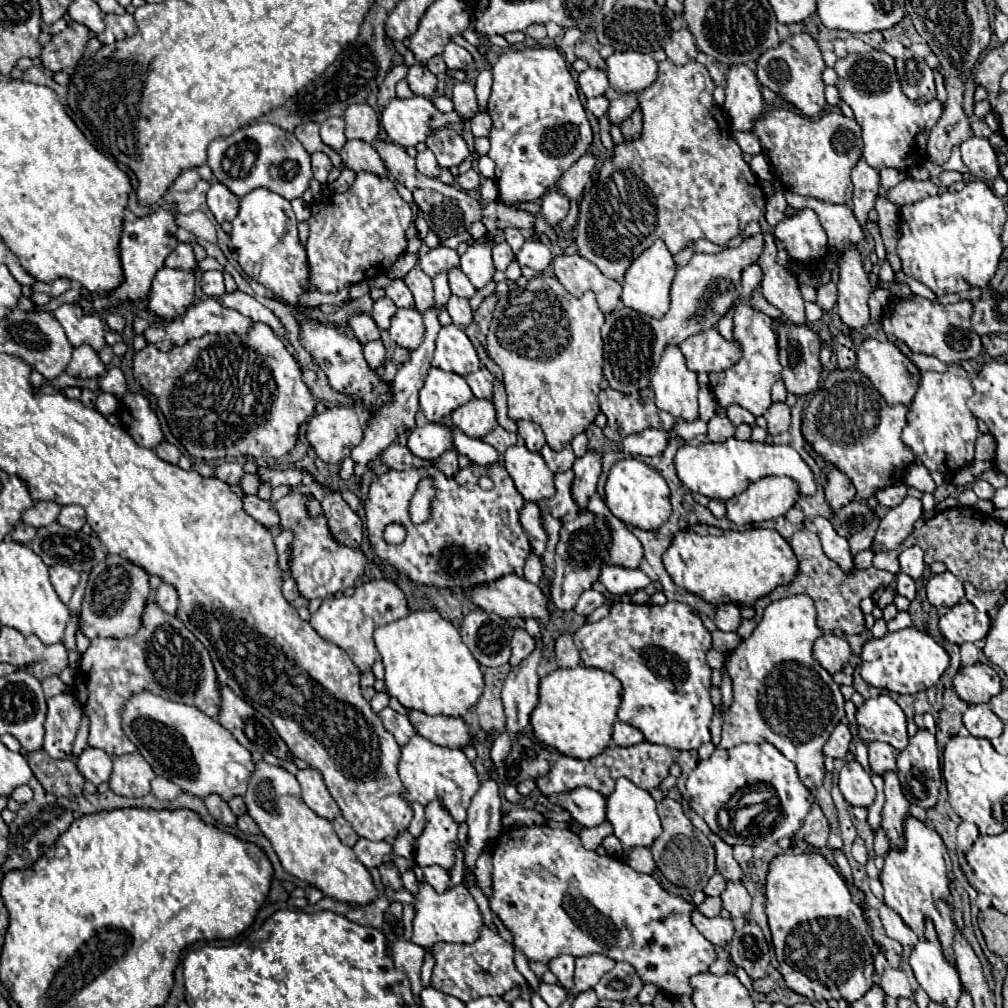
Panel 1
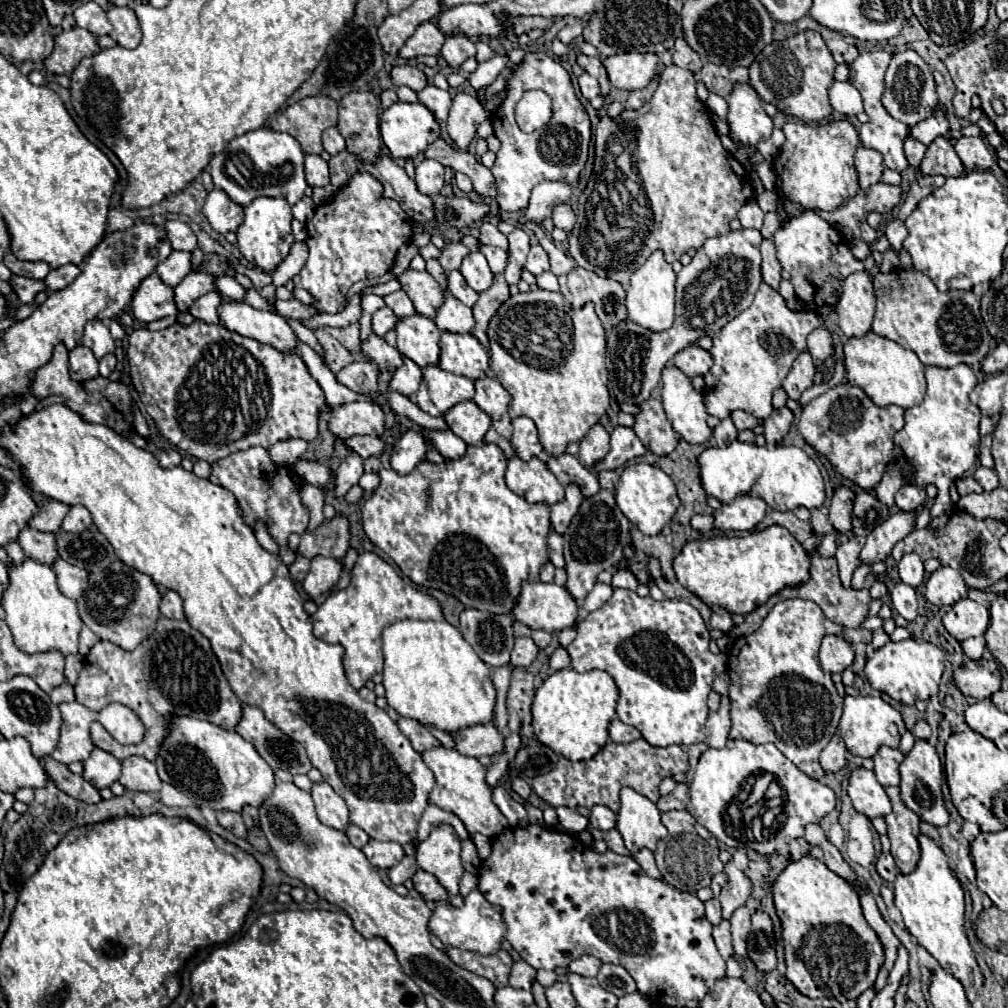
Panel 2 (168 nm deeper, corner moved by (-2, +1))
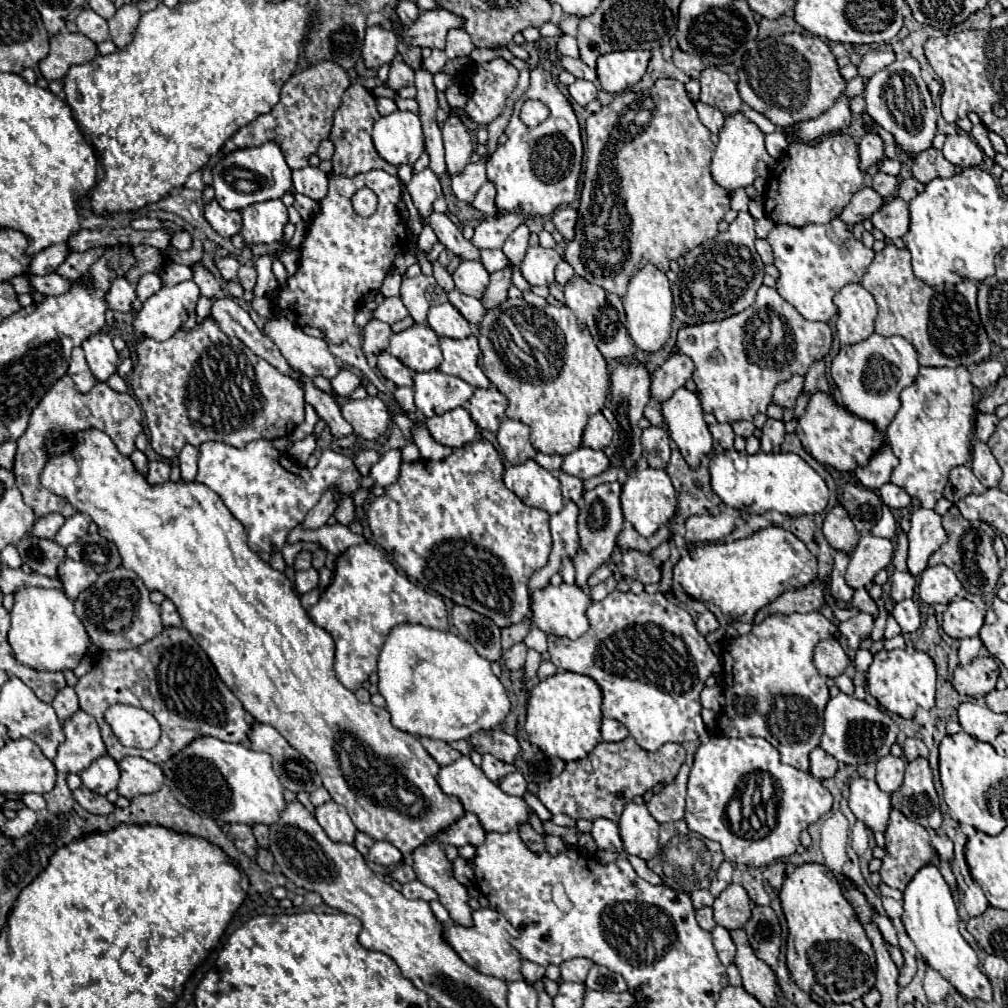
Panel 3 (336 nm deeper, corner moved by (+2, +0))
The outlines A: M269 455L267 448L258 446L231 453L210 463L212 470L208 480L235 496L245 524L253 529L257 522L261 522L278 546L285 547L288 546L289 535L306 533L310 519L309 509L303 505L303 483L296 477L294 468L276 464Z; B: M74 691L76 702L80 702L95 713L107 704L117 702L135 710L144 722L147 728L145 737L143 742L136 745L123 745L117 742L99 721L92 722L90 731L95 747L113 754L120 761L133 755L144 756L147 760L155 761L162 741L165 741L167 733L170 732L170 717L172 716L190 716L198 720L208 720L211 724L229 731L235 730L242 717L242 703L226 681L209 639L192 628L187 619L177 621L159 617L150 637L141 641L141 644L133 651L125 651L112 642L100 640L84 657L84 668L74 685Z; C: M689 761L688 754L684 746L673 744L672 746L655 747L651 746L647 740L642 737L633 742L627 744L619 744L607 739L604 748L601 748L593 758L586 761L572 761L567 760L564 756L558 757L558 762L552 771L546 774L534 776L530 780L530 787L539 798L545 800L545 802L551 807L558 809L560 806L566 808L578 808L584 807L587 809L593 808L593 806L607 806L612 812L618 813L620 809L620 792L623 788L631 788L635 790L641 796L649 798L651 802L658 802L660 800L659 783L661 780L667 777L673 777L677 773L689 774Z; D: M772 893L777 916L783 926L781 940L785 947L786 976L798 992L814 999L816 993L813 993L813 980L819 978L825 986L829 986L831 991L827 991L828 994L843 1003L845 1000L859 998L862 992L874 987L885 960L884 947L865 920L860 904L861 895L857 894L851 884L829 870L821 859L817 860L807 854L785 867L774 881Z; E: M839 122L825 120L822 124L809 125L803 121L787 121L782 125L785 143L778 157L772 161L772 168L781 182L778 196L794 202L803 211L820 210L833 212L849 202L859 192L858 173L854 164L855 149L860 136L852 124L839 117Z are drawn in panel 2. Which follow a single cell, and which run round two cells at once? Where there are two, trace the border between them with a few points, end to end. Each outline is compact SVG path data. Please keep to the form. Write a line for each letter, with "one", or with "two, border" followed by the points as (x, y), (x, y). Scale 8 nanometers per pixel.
A: one
B: one
C: one
D: one
E: one

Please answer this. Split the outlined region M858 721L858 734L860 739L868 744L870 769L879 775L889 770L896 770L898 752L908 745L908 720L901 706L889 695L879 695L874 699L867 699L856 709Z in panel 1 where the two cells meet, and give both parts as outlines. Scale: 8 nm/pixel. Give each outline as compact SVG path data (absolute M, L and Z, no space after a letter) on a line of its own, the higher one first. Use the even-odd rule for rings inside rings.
M879 695L867 699L856 709L858 734L865 744L871 741L884 741L903 751L908 745L908 720L901 706L889 695Z
M871 741L868 744L870 769L879 775L889 770L896 770L897 750L884 741Z

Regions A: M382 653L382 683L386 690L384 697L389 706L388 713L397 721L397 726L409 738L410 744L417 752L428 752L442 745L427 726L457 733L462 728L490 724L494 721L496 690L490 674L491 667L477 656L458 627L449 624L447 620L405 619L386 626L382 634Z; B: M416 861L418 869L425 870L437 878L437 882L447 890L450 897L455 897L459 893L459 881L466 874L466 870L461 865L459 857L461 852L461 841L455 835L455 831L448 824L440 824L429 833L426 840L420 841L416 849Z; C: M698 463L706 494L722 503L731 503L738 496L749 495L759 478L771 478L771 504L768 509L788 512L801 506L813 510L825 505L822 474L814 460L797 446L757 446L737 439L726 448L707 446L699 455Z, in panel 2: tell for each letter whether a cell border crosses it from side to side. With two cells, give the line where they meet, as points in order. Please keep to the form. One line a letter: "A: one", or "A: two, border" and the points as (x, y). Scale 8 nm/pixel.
A: two, border (389, 709), (391, 708), (404, 717), (416, 719), (426, 727)
B: one
C: one

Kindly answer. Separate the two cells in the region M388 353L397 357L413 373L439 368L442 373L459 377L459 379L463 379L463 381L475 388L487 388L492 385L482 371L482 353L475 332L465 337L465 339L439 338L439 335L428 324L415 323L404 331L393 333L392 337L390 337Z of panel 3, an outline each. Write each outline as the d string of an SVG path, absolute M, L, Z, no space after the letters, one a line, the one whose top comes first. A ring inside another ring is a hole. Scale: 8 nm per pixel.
M415 323L404 331L393 333L388 353L413 373L438 369L442 360L439 335L428 324Z
M477 333L465 339L440 338L442 352L439 369L442 373L463 379L475 388L487 388L492 385L482 371L482 353Z

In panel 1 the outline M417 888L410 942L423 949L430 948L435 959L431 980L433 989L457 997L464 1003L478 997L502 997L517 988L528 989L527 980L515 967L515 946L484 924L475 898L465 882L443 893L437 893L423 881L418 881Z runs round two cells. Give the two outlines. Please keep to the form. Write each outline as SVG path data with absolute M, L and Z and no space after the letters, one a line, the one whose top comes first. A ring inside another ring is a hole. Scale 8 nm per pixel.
M418 881L417 888L413 901L415 917L413 917L413 935L410 942L427 949L439 941L470 944L477 940L484 924L483 917L465 882L452 889L448 888L443 893L437 893L431 885L424 884L423 881Z
M482 924L479 937L474 943L460 944L439 941L430 948L435 959L431 986L440 993L457 997L469 1003L478 997L502 997L505 993L521 988L528 989L527 980L515 967L515 946L503 939L499 932Z

